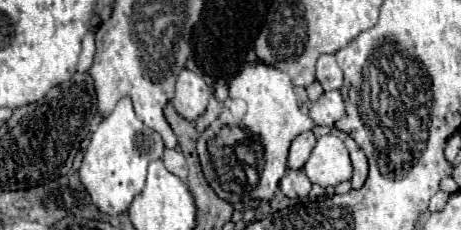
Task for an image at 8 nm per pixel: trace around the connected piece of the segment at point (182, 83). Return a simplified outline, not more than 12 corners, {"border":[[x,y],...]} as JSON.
{"border":[[183,68],[173,106],[189,122],[209,102],[209,86]]}

